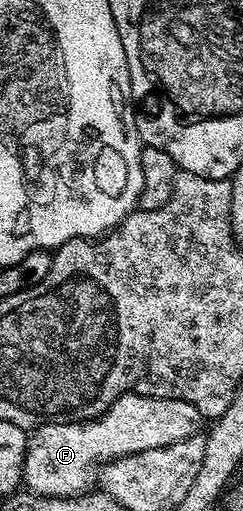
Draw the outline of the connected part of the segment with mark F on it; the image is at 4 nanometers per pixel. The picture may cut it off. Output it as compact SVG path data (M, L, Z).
M127 391L104 408L104 414L87 421L42 423L28 435L24 453L23 486L36 495L83 495L91 492L98 483L98 469L110 459L120 459L146 449L174 445L201 430L202 416L190 401L159 399L149 395L136 395Z

